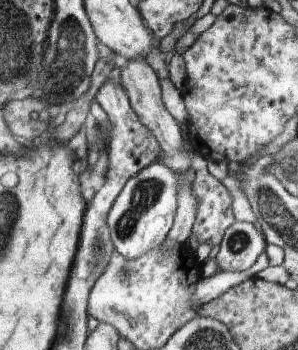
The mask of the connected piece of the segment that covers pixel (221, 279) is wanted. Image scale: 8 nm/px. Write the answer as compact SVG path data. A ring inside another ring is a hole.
M264 252L258 261L246 271L220 271L211 277L203 278L198 283L197 292L194 294L194 306L199 308L208 304L211 300L220 298L230 288L238 286L246 280L255 277L258 272L271 266L268 254Z

